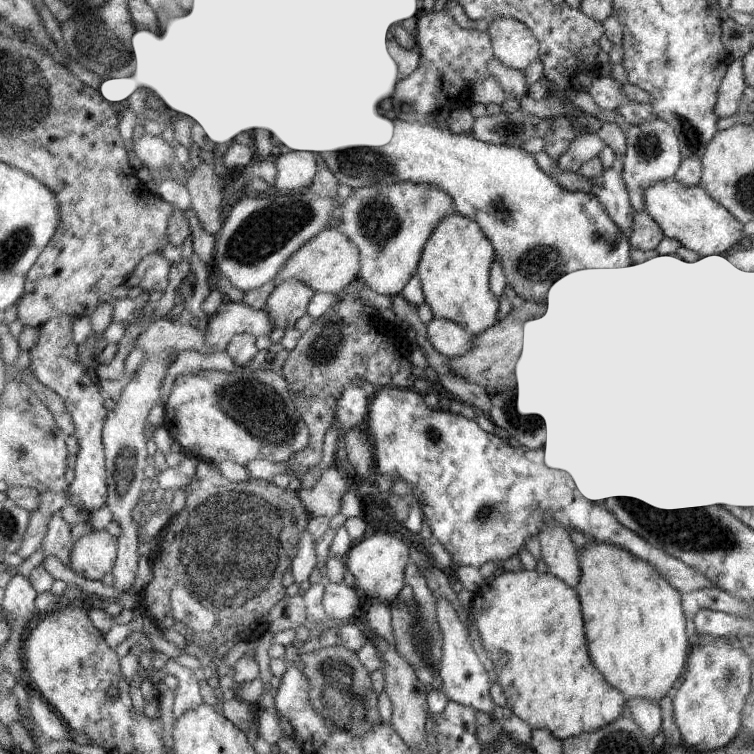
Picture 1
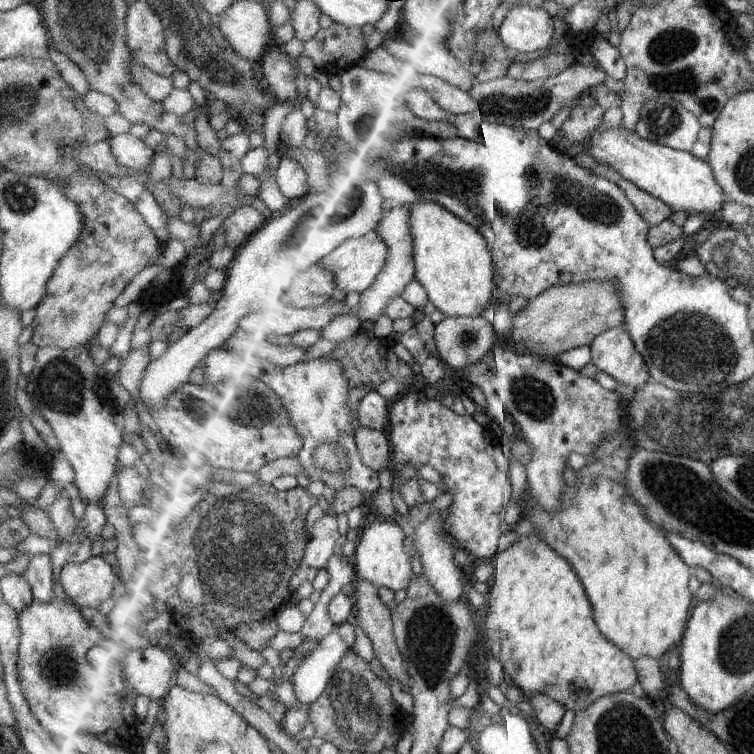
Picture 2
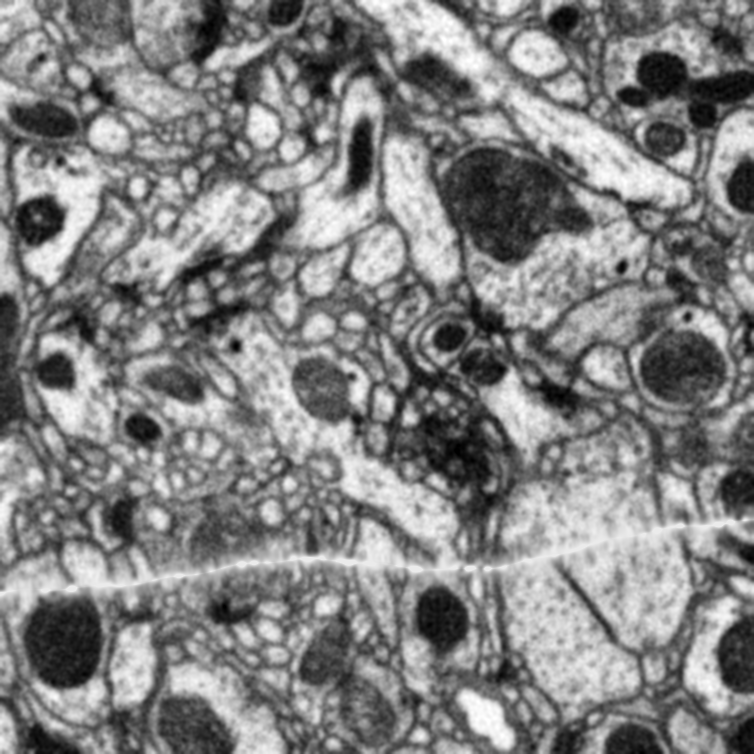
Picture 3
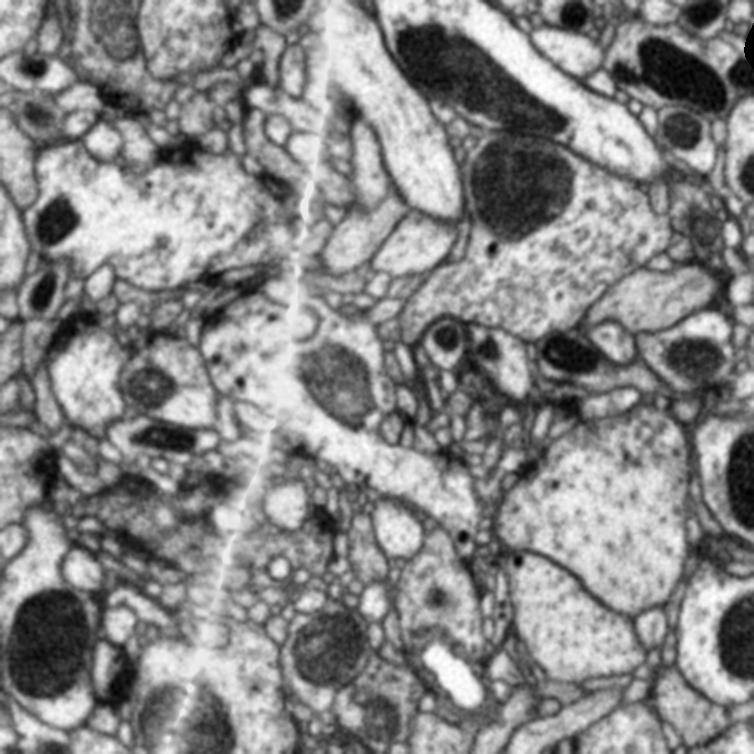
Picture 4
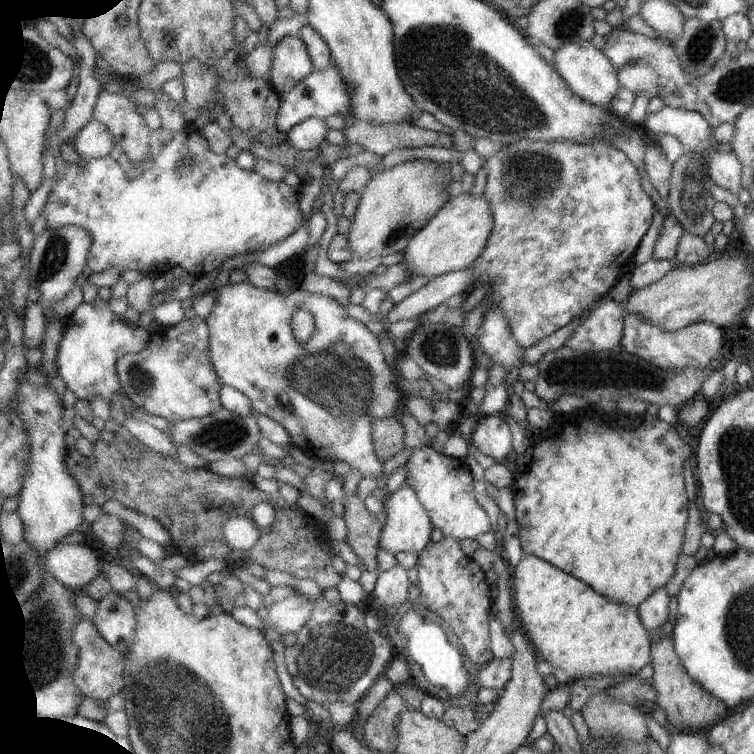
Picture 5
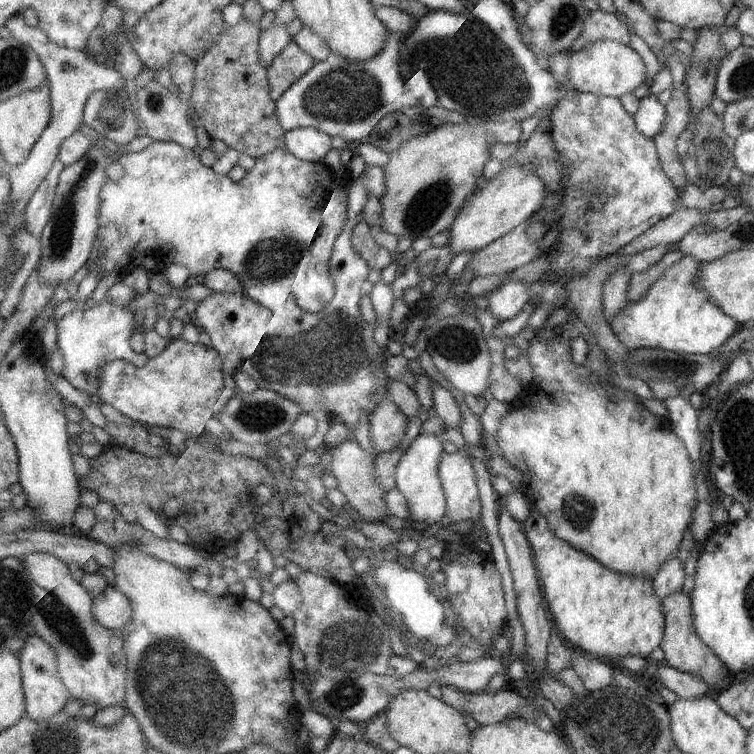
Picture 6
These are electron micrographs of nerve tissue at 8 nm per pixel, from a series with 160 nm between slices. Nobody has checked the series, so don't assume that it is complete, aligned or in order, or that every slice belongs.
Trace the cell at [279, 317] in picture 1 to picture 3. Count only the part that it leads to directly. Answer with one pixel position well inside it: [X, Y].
[319, 275]

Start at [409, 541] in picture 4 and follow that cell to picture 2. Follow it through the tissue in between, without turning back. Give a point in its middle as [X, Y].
[379, 555]

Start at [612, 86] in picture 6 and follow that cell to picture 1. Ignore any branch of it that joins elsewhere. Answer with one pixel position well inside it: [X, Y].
[513, 42]

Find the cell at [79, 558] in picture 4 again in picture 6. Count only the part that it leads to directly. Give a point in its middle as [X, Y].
[50, 573]

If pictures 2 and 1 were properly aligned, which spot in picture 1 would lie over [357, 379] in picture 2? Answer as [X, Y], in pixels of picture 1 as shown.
[352, 375]

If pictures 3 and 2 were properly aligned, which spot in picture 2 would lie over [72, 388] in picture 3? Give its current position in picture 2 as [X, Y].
[75, 407]

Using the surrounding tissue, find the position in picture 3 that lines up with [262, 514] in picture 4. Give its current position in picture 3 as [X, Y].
[256, 523]

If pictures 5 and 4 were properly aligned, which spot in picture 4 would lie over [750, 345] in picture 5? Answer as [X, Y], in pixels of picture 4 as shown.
[752, 338]

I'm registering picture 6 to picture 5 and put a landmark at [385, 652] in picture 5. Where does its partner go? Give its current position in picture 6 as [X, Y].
[393, 641]

